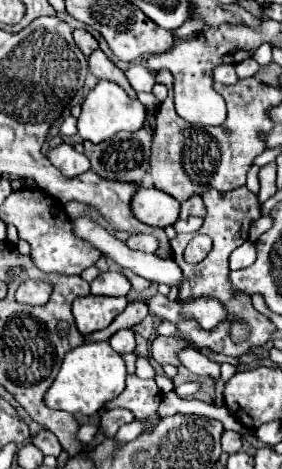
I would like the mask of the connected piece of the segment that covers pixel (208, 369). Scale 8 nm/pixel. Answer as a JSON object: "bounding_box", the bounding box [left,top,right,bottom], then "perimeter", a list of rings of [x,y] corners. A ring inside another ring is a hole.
{"bounding_box":[180,349,220,379],"perimeter":[[[186,349],[180,353],[180,361],[182,365],[186,365],[186,369],[190,369],[194,375],[210,375],[216,379],[220,375],[220,363],[210,361],[206,355],[194,351],[194,349]]]}

